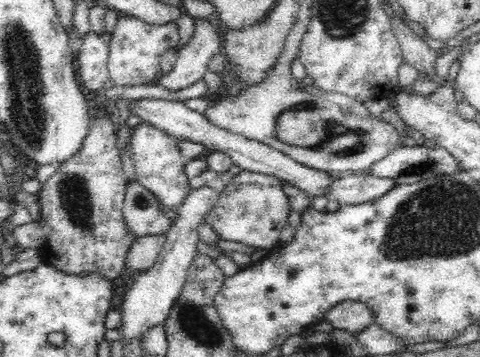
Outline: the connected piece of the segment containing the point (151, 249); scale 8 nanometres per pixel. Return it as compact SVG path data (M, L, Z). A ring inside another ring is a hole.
M166 234L145 235L137 238L127 253L125 267L133 271L149 270L159 258L165 241L167 241Z

